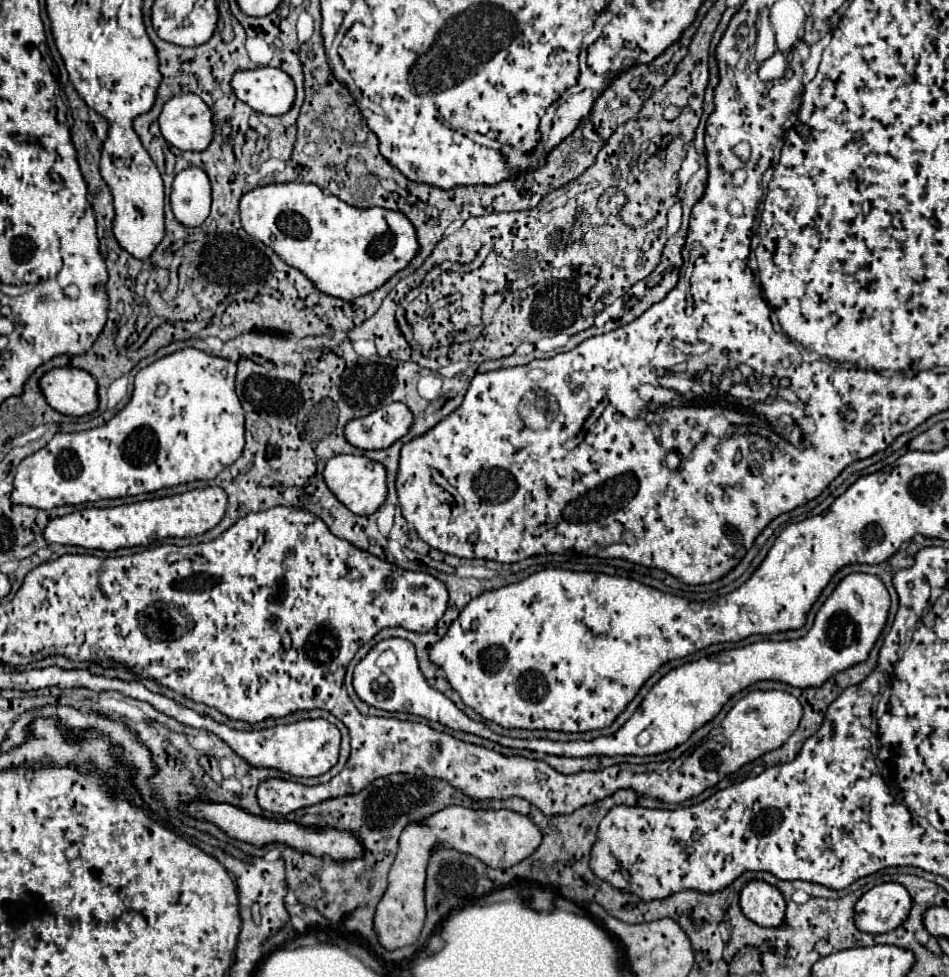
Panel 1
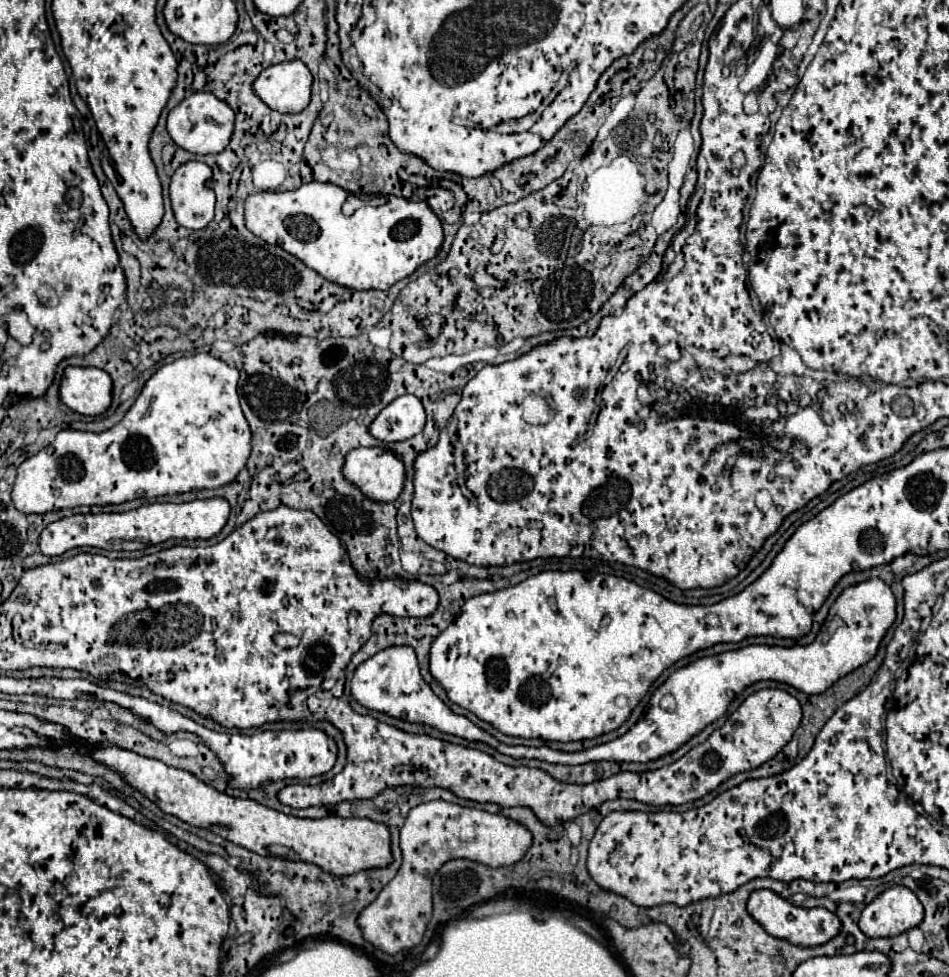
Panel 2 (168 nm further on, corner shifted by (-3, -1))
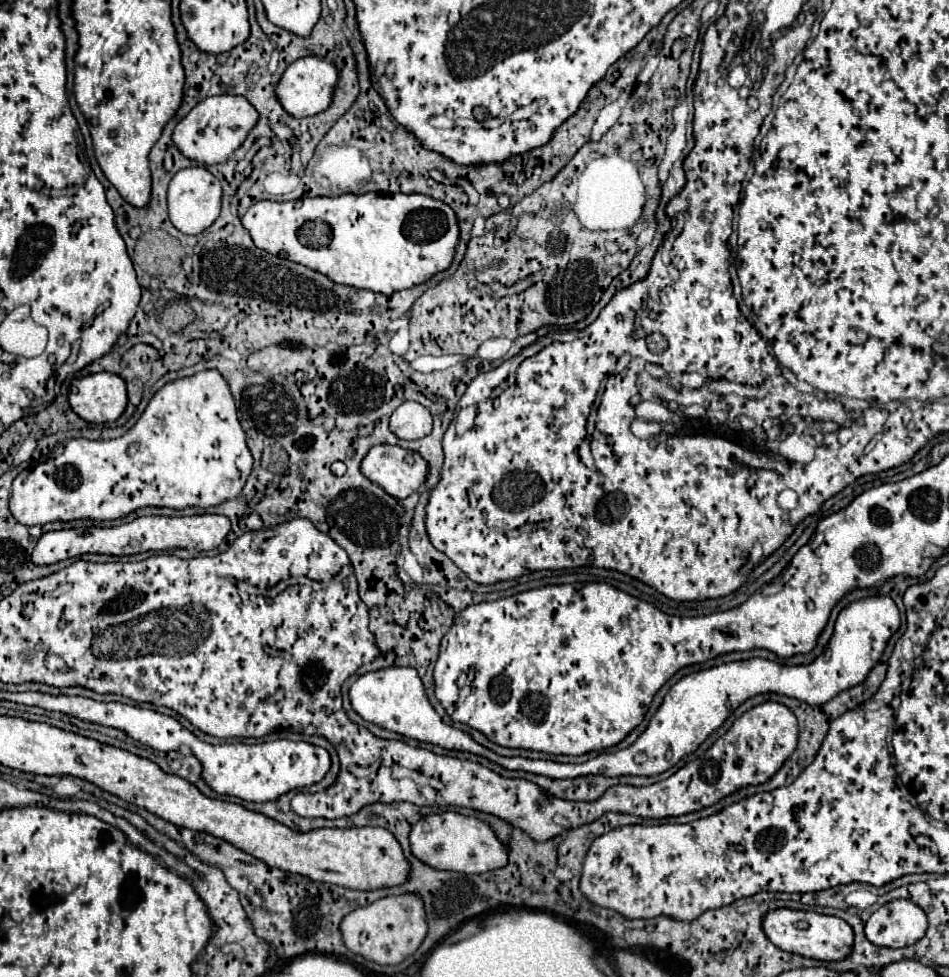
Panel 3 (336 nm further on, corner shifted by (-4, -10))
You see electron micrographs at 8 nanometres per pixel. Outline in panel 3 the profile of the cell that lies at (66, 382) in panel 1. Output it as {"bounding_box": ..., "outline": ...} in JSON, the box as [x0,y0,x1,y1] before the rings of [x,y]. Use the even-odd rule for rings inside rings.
{"bounding_box":[69,372,127,424],"outline":[[[111,372],[89,374],[71,382],[69,404],[73,412],[91,424],[117,420],[127,406],[125,382]]]}

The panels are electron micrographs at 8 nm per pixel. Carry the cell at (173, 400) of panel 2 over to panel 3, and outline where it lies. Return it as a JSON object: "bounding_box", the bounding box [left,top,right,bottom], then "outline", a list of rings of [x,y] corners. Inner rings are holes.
{"bounding_box":[9,370,253,526],"outline":[[[203,370],[187,378],[167,382],[137,420],[137,424],[115,440],[87,440],[73,438],[65,442],[63,454],[35,468],[23,470],[13,480],[13,492],[9,510],[25,526],[37,526],[45,522],[67,522],[79,518],[91,520],[115,520],[123,518],[143,506],[165,506],[183,510],[187,506],[217,506],[229,498],[235,498],[251,472],[253,456],[245,444],[245,432],[237,420],[237,406],[227,380],[219,370]]]}

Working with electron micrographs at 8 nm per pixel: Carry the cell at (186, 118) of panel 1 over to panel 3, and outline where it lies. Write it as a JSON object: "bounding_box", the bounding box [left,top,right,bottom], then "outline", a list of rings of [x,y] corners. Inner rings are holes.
{"bounding_box":[173,96,257,164],"outline":[[[211,96],[201,102],[197,102],[191,112],[175,126],[173,130],[173,142],[179,148],[179,152],[189,158],[203,164],[219,164],[225,162],[247,138],[249,130],[257,124],[257,112],[255,108],[243,98],[243,96]]]}

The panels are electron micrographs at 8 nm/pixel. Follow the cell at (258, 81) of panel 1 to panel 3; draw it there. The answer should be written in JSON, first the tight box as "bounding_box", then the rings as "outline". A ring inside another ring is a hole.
{"bounding_box":[275,56,337,118],"outline":[[[307,56],[307,58],[299,58],[287,66],[287,70],[283,72],[283,76],[275,88],[275,96],[279,98],[279,104],[283,106],[283,110],[287,110],[291,116],[305,118],[305,116],[315,116],[317,112],[323,112],[325,108],[329,108],[331,92],[333,92],[335,84],[337,84],[335,66],[317,56]]]}

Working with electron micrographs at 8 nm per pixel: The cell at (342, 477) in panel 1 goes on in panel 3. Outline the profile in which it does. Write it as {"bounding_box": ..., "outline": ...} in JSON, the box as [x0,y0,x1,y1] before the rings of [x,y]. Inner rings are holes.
{"bounding_box":[361,446,427,500],"outline":[[[375,446],[361,462],[361,474],[393,498],[405,500],[427,476],[427,462],[401,446]]]}

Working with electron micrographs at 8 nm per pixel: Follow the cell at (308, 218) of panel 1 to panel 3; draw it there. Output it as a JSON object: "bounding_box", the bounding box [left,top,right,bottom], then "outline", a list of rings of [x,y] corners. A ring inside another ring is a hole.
{"bounding_box":[241,192,459,296],"outline":[[[369,192],[359,196],[341,194],[335,198],[315,196],[303,198],[301,206],[297,206],[295,202],[263,200],[255,202],[241,218],[241,222],[251,234],[257,248],[287,258],[291,262],[303,264],[315,272],[321,272],[323,276],[331,278],[337,284],[371,290],[383,296],[391,296],[393,292],[423,284],[433,274],[449,268],[455,254],[455,244],[459,240],[455,212],[447,204],[421,194],[381,196]]]}

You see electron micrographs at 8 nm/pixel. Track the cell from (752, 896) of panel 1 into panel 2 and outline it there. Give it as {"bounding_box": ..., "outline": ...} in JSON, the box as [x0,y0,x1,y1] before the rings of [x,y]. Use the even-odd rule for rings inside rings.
{"bounding_box":[748,891,842,947],"outline":[[[754,891],[748,899],[748,913],[766,929],[766,933],[770,933],[772,937],[790,941],[792,945],[798,947],[816,947],[816,945],[824,945],[830,939],[834,939],[840,933],[842,921],[838,919],[838,915],[830,913],[824,907],[812,907],[812,909],[804,909],[804,907],[796,907],[790,901],[782,899],[780,895],[776,895],[774,891]]]}

